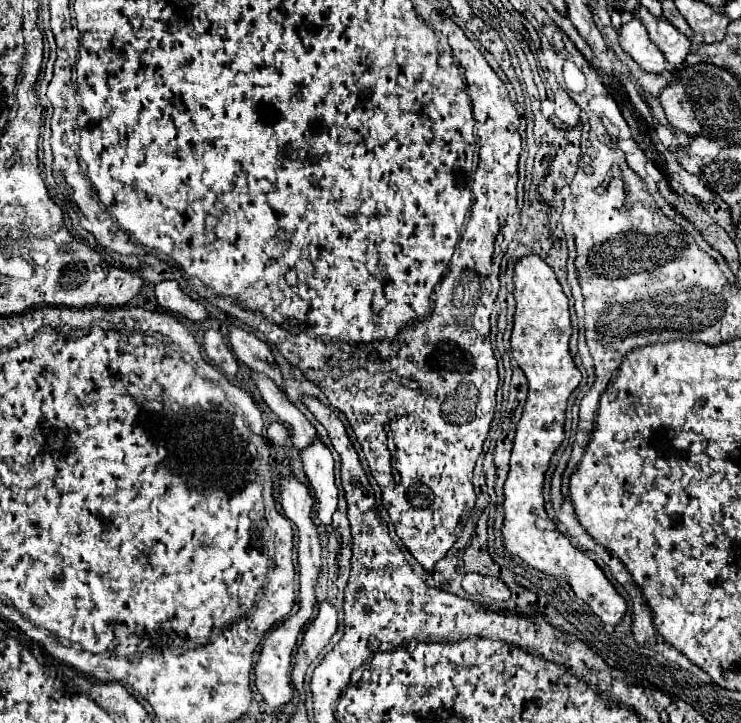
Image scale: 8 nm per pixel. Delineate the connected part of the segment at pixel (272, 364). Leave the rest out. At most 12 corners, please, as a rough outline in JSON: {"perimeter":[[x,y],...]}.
{"perimeter":[[229,328],[235,356],[285,392],[283,374],[269,346],[255,334]]}

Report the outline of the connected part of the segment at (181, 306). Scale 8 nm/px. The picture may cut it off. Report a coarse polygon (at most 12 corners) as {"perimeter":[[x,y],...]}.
{"perimeter":[[175,280],[155,286],[159,304],[193,322],[209,312],[191,300]]}

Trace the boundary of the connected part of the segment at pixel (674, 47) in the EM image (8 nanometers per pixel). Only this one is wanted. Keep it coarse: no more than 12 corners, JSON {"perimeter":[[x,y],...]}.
{"perimeter":[[637,6],[651,42],[679,68],[689,54],[689,38],[669,20]]}

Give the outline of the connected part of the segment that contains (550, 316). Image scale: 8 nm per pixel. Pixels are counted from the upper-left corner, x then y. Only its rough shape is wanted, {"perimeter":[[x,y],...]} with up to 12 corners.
{"perimeter":[[513,268],[511,350],[529,382],[504,485],[503,548],[565,578],[605,624],[627,606],[555,536],[543,483],[581,382],[567,296]]}

